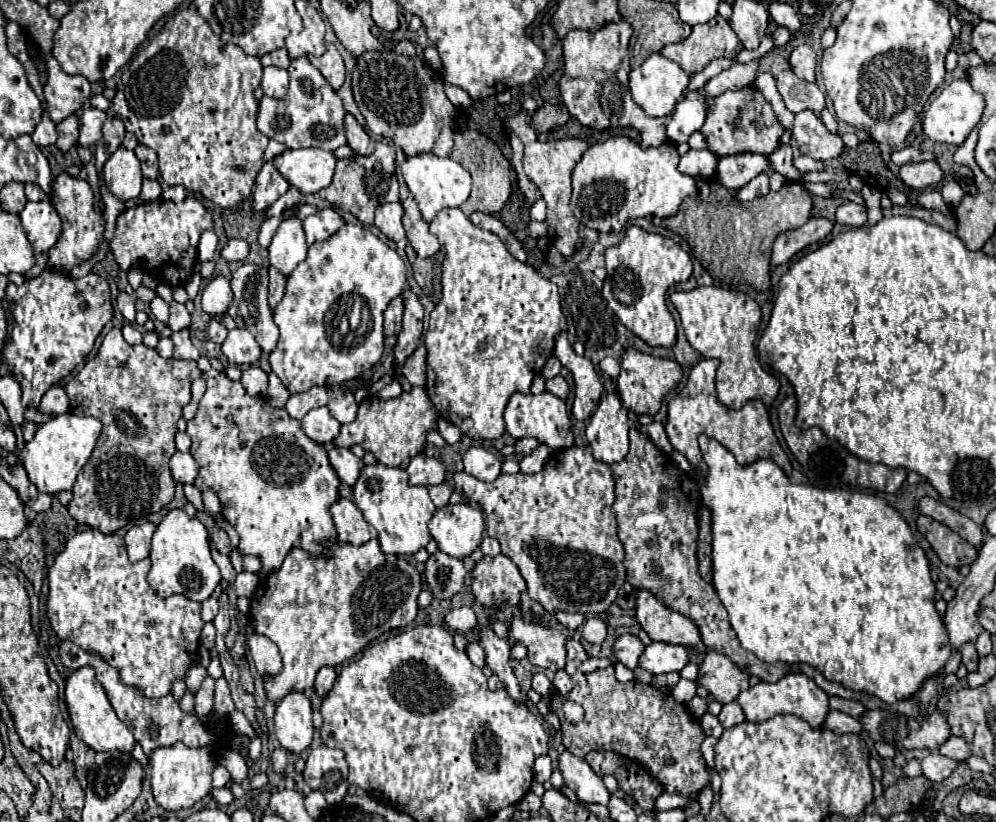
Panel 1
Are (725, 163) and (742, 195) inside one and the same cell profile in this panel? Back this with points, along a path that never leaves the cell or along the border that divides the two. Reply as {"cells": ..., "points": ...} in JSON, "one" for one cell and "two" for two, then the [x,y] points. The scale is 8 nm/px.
{"cells":"two","points":[[733,191],[745,187],[749,181],[752,181],[761,173],[768,174]]}

